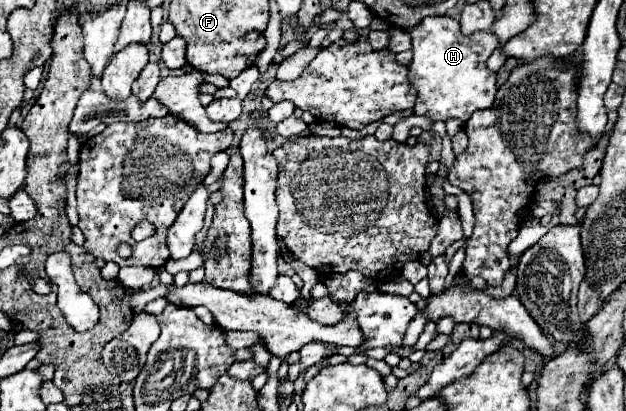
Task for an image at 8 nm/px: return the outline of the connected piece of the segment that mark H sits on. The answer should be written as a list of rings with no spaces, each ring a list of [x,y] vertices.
[[[436,16],[436,18],[424,18],[420,26],[414,26],[410,32],[412,38],[412,62],[408,64],[408,78],[414,90],[418,92],[414,114],[428,116],[430,120],[448,120],[448,118],[458,118],[466,122],[472,112],[490,108],[496,96],[496,74],[486,68],[486,60],[490,54],[500,46],[498,38],[492,32],[476,32],[470,36],[464,36],[460,32],[458,20],[450,16]]]

